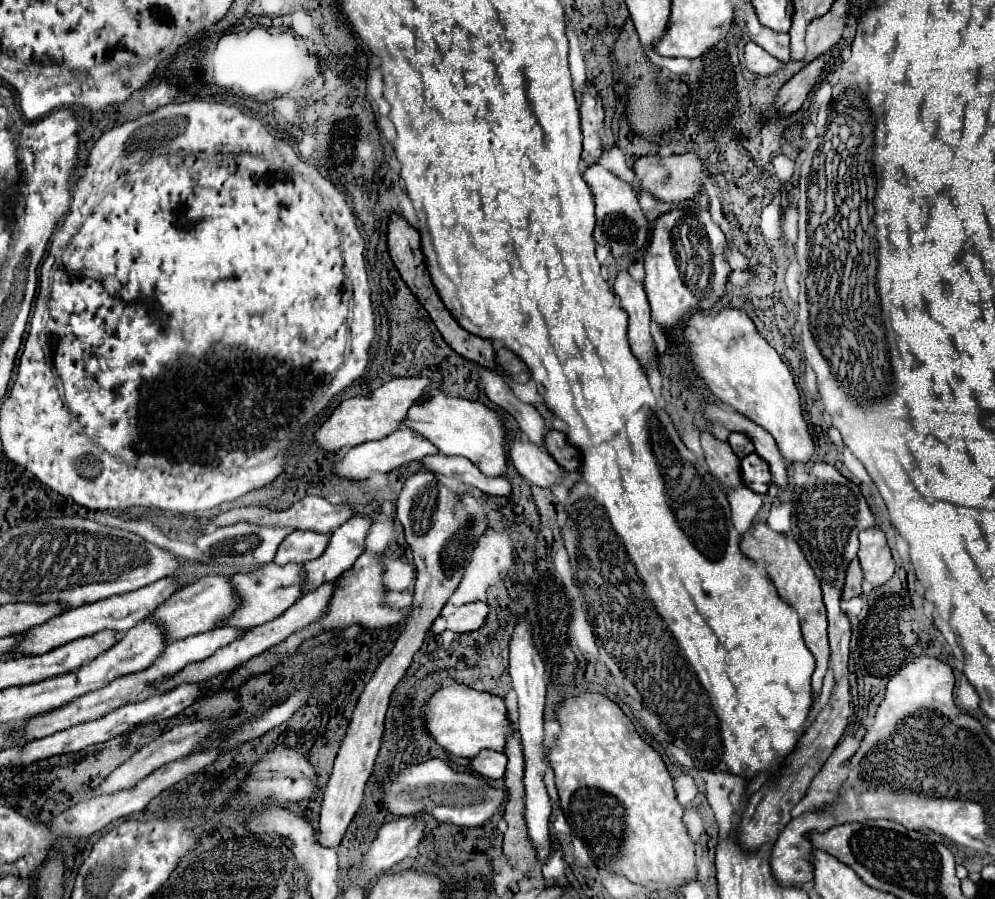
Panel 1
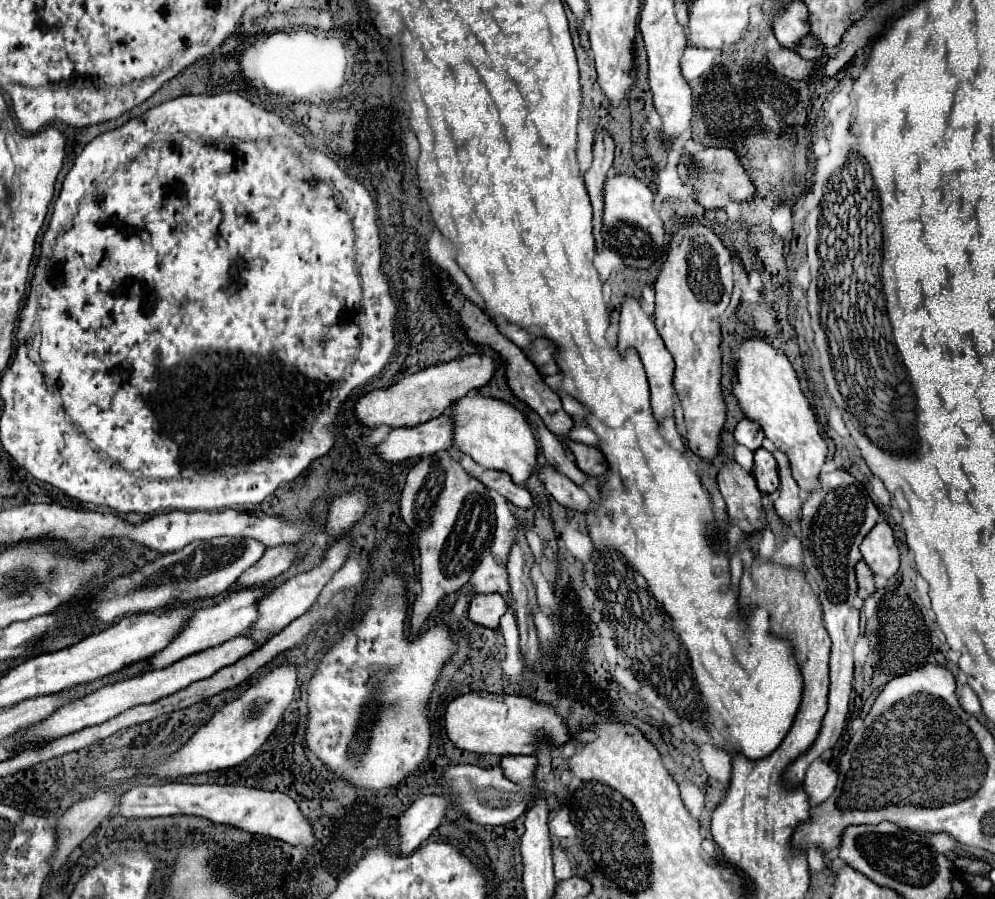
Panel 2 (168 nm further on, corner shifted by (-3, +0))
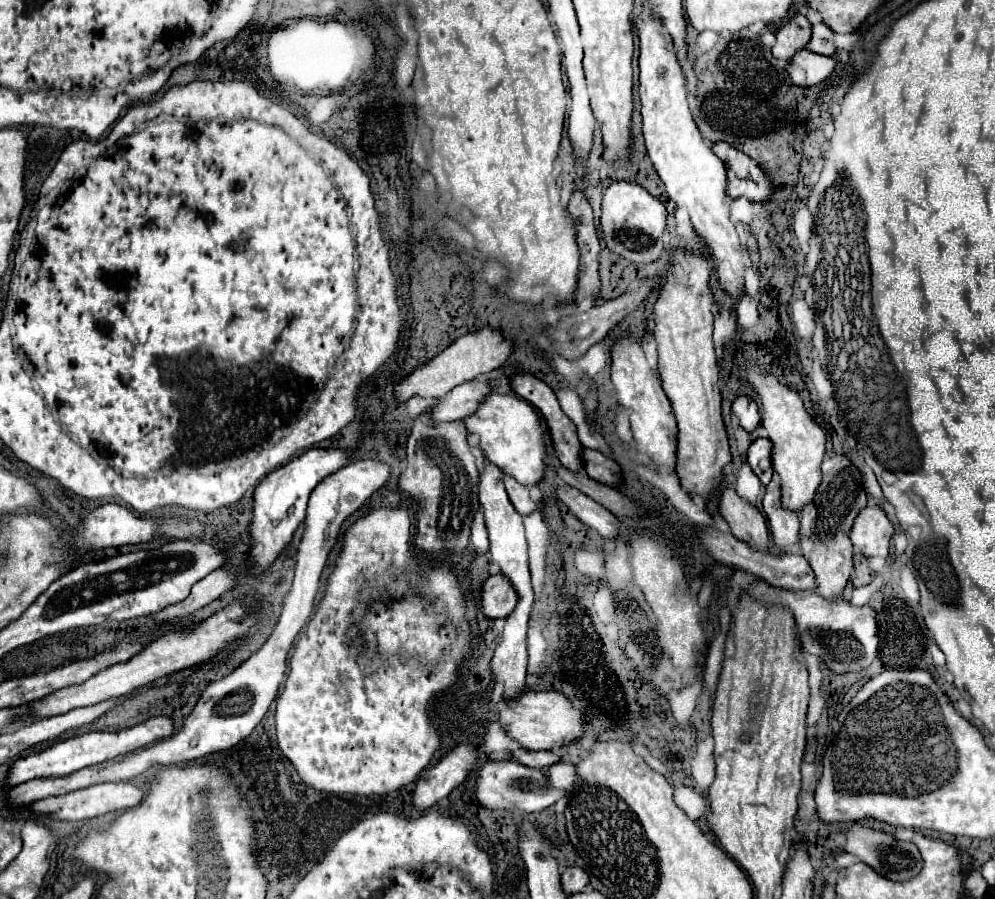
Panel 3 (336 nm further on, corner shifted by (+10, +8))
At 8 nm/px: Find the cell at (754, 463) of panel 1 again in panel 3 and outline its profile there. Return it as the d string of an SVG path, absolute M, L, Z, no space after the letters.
M755 439L747 453L747 463L751 465L753 473L761 479L763 485L767 485L773 475L771 449L773 449L773 443L769 439Z

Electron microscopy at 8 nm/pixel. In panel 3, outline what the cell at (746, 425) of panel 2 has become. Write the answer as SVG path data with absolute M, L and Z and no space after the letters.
M737 397L735 401L733 401L733 411L735 411L735 415L739 417L739 423L741 423L741 427L747 431L747 433L751 433L757 425L759 425L759 419L761 419L761 415L759 415L759 407L757 407L757 403L753 401L753 399L749 399L749 397Z

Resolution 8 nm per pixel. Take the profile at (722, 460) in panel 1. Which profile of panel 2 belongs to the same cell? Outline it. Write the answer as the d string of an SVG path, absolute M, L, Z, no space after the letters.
M726 461L718 471L718 485L728 507L730 523L740 527L744 533L760 531L764 527L760 521L762 493L758 491L754 477L736 461Z

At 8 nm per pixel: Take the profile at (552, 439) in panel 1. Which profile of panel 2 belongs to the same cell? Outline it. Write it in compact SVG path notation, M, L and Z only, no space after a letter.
M566 441L566 447L574 455L578 469L584 471L586 475L596 477L596 475L602 475L606 471L606 459L596 447L584 445L578 441Z

